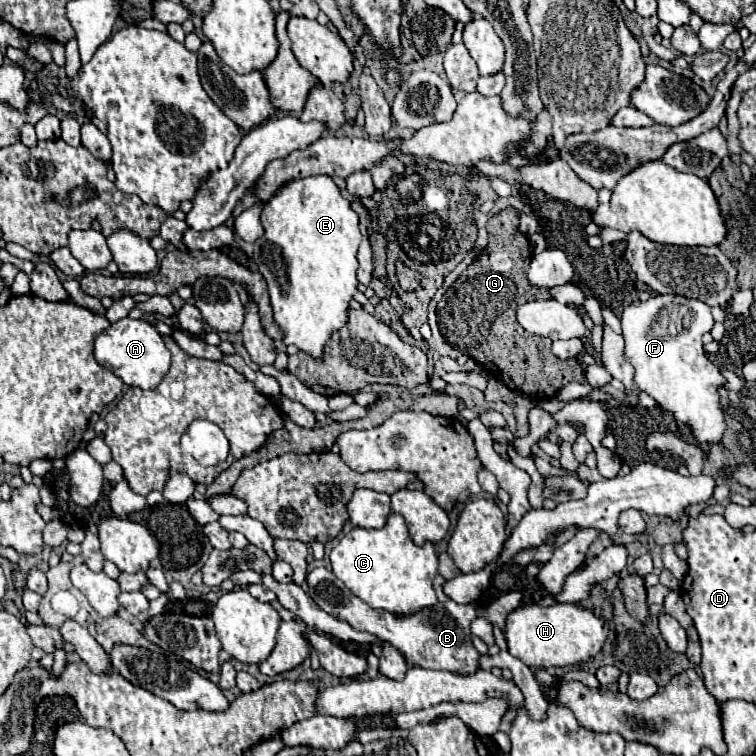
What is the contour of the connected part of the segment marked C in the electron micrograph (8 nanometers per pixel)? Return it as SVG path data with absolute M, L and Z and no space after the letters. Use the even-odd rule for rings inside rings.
M391 512L387 516L387 524L379 530L355 526L345 534L331 550L331 566L333 574L371 608L411 614L437 604L437 596L433 592L433 578L437 574L435 548L431 542L417 546L407 532L405 518L397 512Z

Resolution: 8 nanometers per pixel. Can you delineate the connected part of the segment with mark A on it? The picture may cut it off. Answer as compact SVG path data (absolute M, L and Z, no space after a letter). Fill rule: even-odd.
M121 318L115 324L111 324L105 332L101 332L95 338L93 356L101 366L111 370L127 386L137 386L143 390L157 388L171 364L169 350L165 348L161 334L155 330L155 326L145 320L131 320L131 318Z

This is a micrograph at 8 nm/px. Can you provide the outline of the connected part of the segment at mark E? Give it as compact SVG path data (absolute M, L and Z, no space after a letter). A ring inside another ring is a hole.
M311 176L287 182L281 192L263 208L261 224L265 234L255 240L253 260L269 284L273 316L285 332L283 342L295 344L299 350L319 360L329 334L345 326L345 312L353 294L357 292L357 250L361 244L359 216L331 176Z

